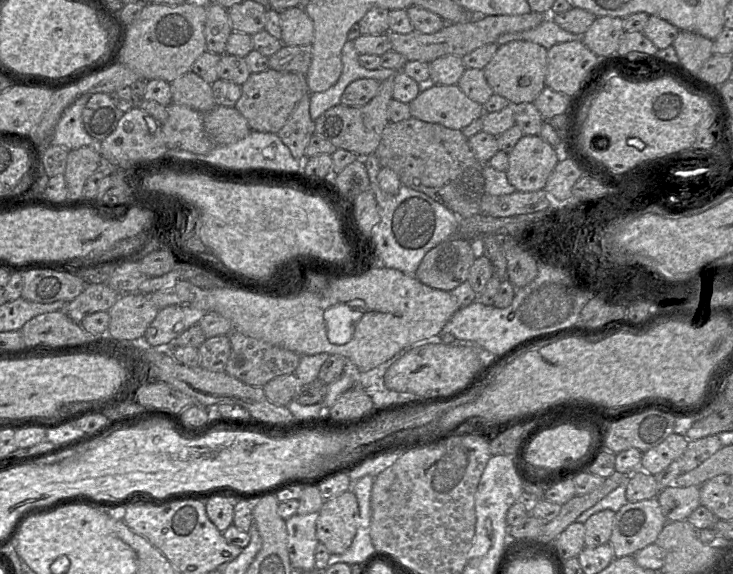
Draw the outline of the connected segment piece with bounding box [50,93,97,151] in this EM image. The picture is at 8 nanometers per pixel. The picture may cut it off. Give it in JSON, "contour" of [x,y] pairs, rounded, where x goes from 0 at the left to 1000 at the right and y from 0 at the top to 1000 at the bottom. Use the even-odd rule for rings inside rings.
{"contour":[[[116,162],[108,167],[94,186],[91,186],[80,213],[78,214],[74,232],[71,235],[71,246],[68,251],[75,251],[79,254],[90,256],[94,263],[108,260],[113,254],[131,254],[131,246],[126,240],[116,226],[113,209],[112,209],[112,195],[119,181],[123,167],[128,162]]]}

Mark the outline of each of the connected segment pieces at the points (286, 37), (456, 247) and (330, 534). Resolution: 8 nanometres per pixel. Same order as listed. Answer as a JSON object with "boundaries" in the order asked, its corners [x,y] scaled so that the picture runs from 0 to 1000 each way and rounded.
{"boundaries":[[[[411,10],[382,21],[383,73],[390,80],[424,78],[428,68],[428,44]]],[[[618,413],[581,441],[566,481],[583,498],[615,509],[637,490],[647,453],[643,420]]],[[[479,855],[445,871],[434,892],[431,936],[453,967],[465,967],[479,951],[490,918],[490,880]]]]}

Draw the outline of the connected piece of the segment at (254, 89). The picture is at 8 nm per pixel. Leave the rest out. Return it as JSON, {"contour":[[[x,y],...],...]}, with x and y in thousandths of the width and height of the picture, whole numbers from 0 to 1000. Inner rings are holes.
{"contour":[[[366,120],[356,127],[342,129],[329,148],[329,169],[319,188],[336,207],[344,228],[378,233],[419,162],[417,131]]]}

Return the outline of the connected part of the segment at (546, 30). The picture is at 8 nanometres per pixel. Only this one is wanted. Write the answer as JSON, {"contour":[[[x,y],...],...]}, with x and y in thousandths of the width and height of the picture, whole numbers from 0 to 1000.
{"contour":[[[746,28],[733,47],[719,54],[686,59],[679,64],[677,75],[682,80],[701,70],[714,70],[733,75],[748,87],[759,77],[787,68],[793,68],[793,63],[786,63],[769,52]]]}

